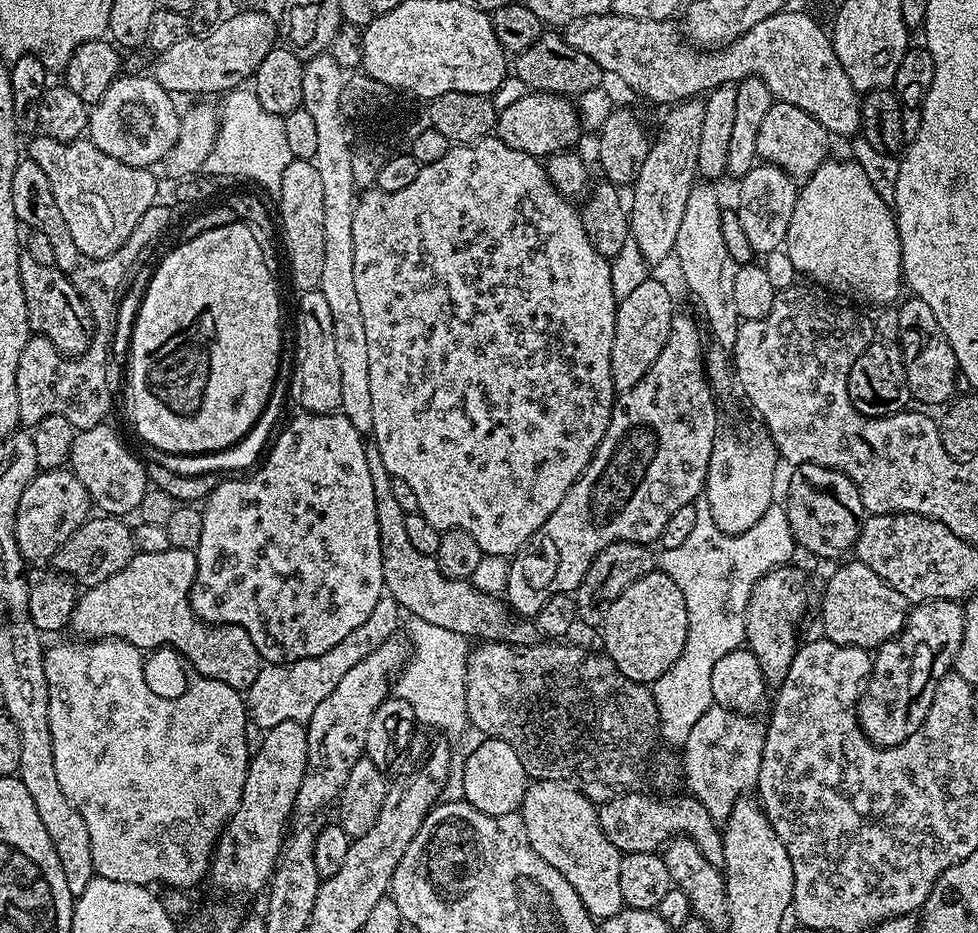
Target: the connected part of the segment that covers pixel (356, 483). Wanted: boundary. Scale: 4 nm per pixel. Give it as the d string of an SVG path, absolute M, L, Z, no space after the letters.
M339 411L304 412L296 415L300 416L294 417L288 425L284 424L279 429L262 463L251 473L253 476L249 480L221 479L220 485L203 501L202 542L198 542L195 550L196 577L192 583L192 592L188 596L197 620L213 626L238 626L241 632L250 634L261 661L270 664L293 664L296 660L314 658L326 654L326 650L334 650L334 646L338 646L338 642L342 642L342 638L346 638L350 630L358 630L358 626L362 626L362 622L370 618L370 610L378 606L381 596L386 592L382 574L382 546L378 542L374 482L370 482L370 466L366 466L365 437L354 426L354 422L350 422L350 418L346 418Z

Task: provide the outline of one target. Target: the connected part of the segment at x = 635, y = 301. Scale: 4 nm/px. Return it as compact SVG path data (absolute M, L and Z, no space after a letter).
M656 278L642 282L626 298L618 301L616 321L614 322L614 346L610 346L610 378L614 382L617 393L629 392L642 378L646 378L646 370L654 366L658 354L662 354L662 346L666 346L666 338L670 338L672 325L672 292Z

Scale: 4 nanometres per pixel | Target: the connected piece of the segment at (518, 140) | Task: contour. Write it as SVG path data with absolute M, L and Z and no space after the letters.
M529 91L528 96L520 96L499 109L496 117L495 137L537 158L547 158L555 152L566 152L582 133L580 113L577 105L569 97L555 96L553 92Z

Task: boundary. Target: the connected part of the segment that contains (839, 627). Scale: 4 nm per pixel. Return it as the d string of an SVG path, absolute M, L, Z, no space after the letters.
M855 558L844 563L839 565L841 568L824 584L824 597L820 600L820 624L824 627L823 639L834 642L838 646L875 650L888 640L893 640L901 632L909 614L910 605L906 597L898 594L898 590L894 590L894 586L882 582L882 578L878 578L878 574L870 570L870 566L866 566Z

